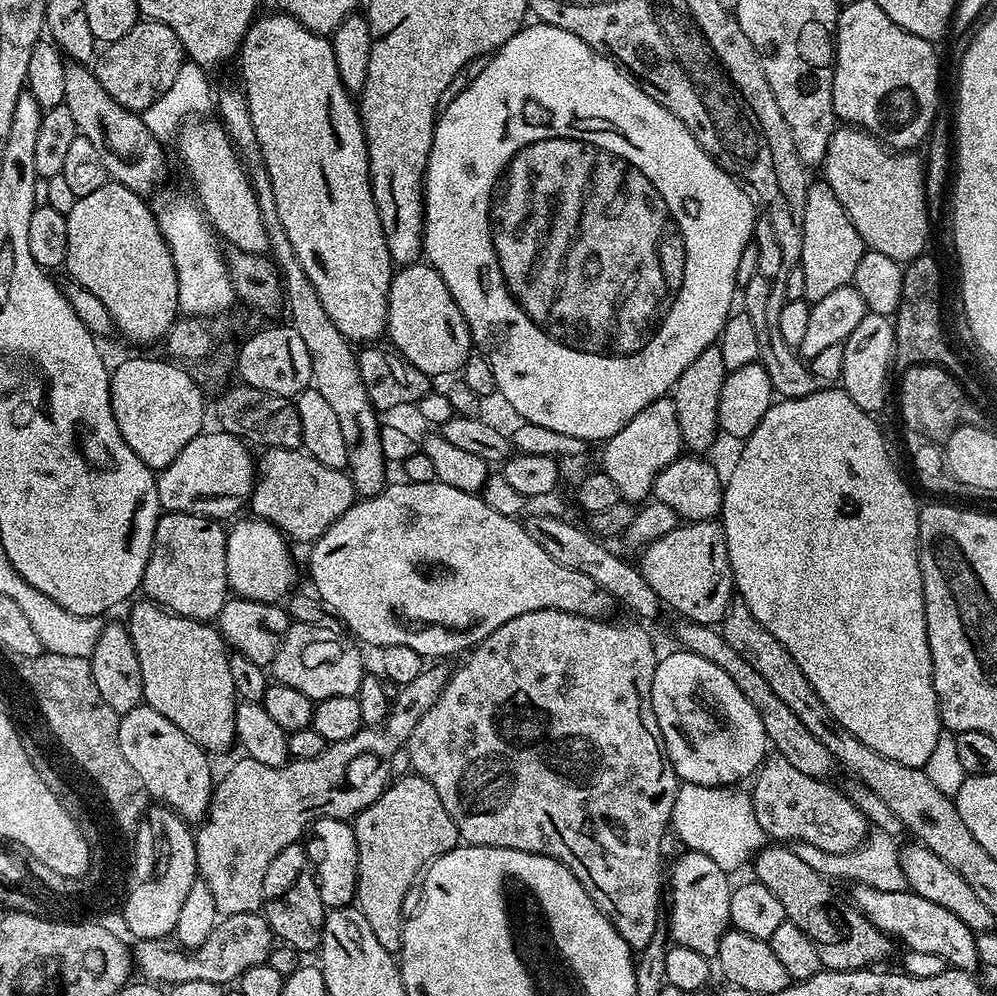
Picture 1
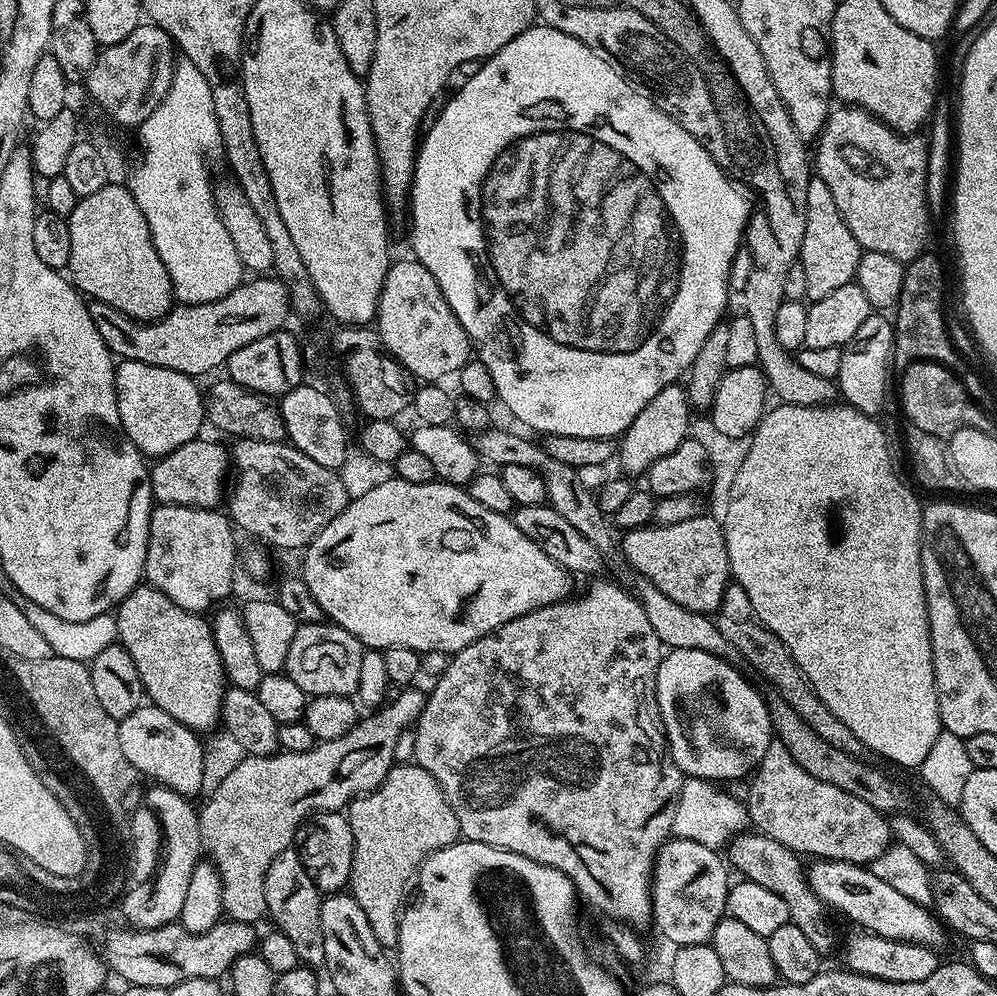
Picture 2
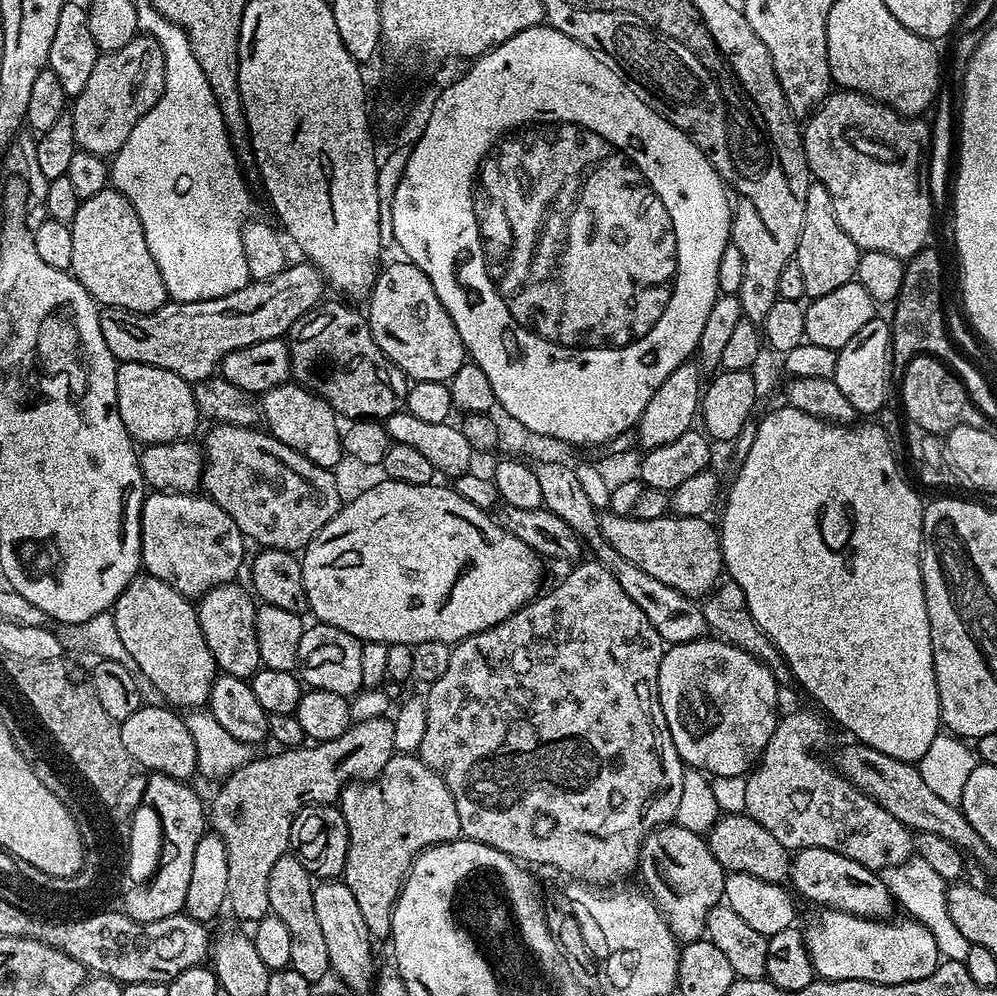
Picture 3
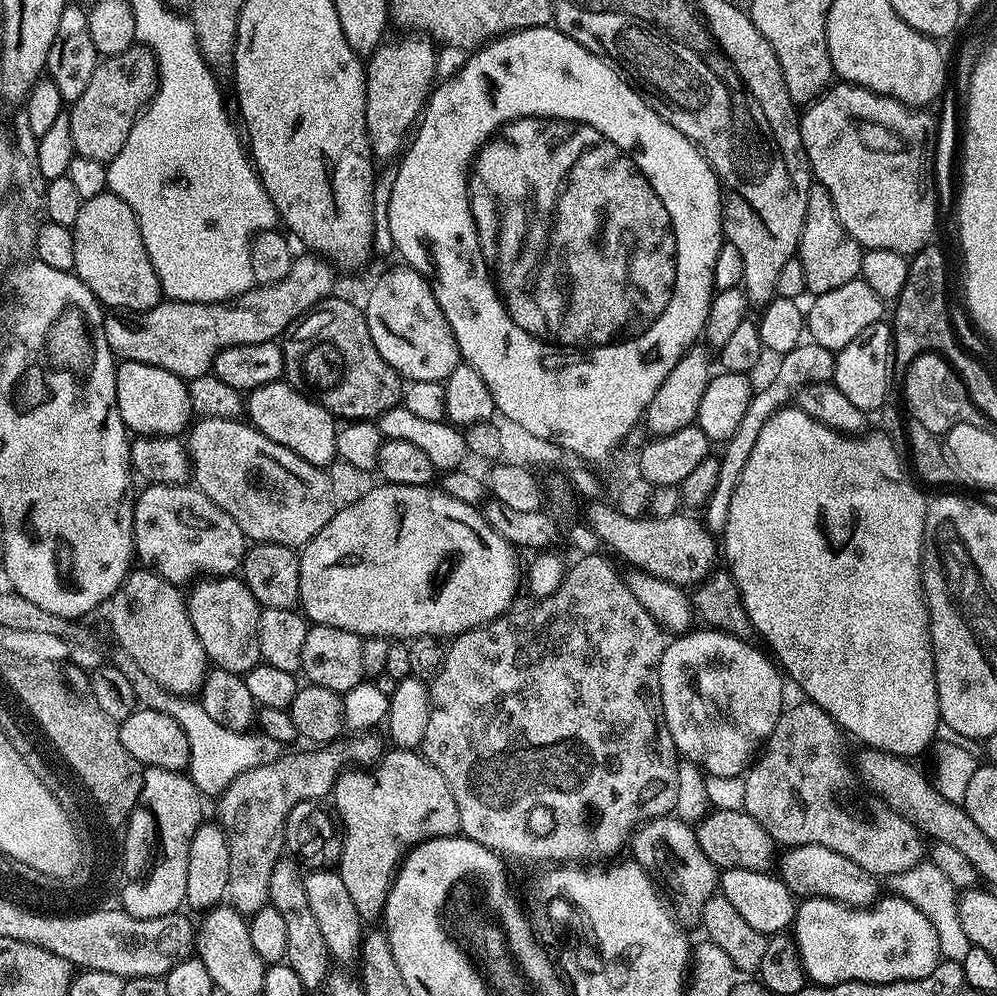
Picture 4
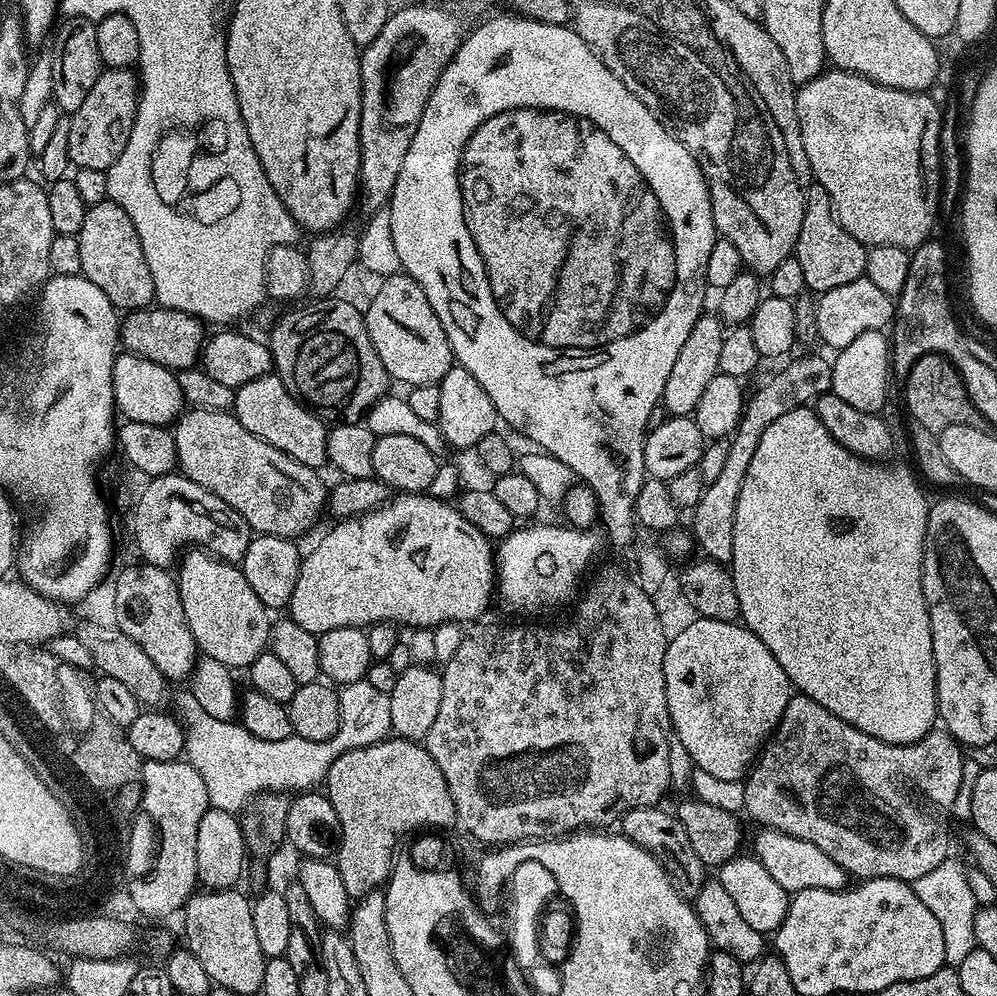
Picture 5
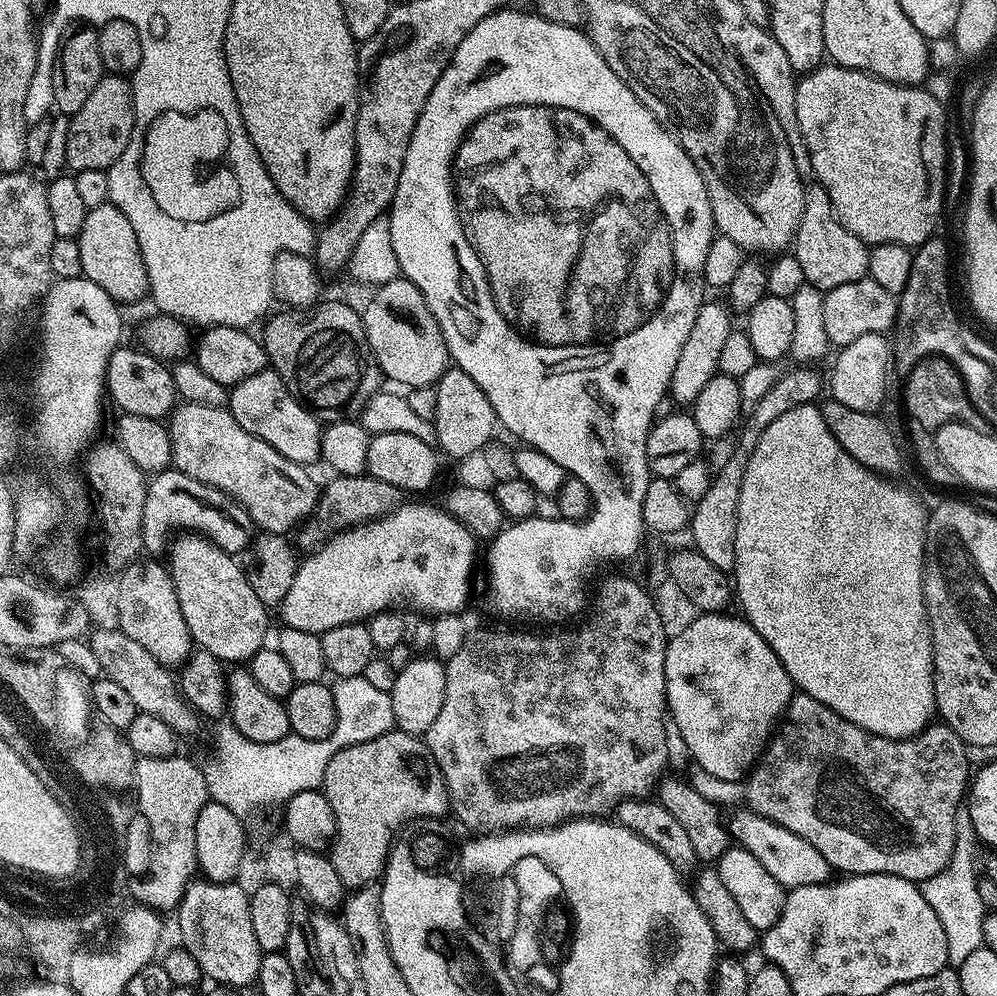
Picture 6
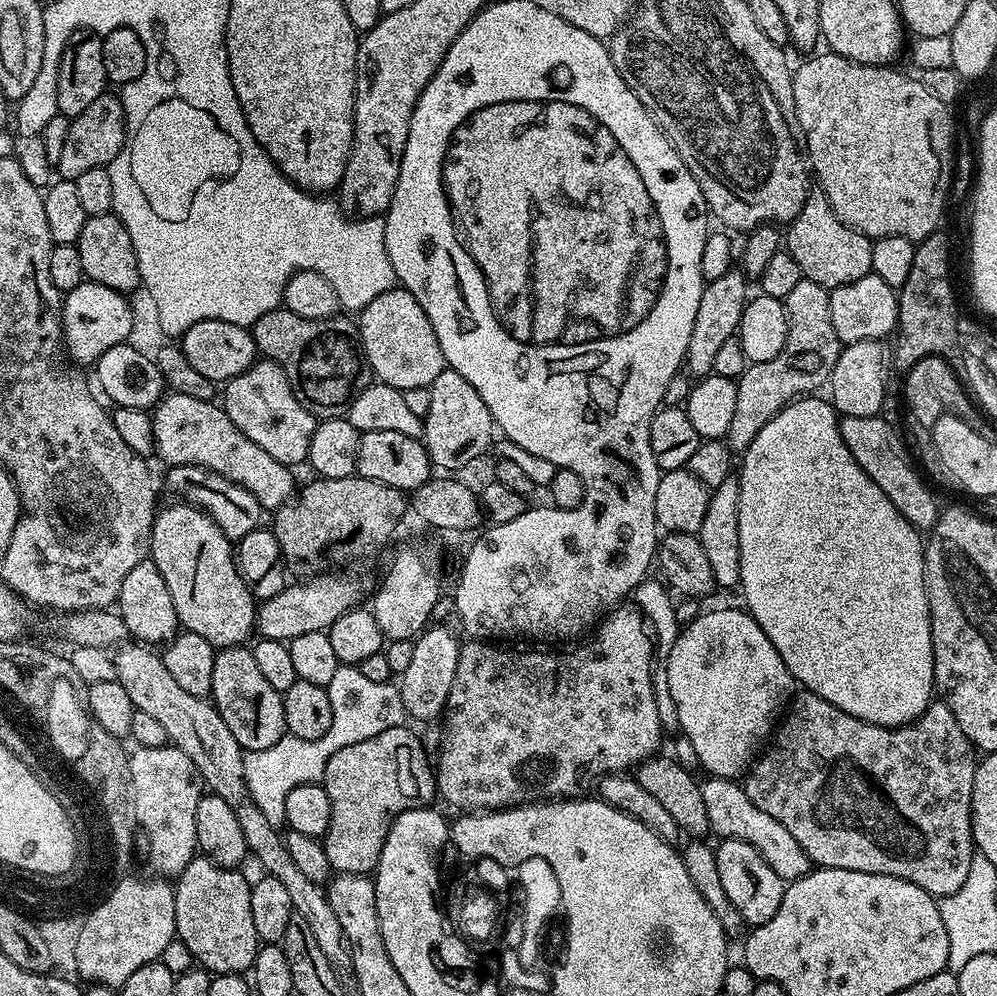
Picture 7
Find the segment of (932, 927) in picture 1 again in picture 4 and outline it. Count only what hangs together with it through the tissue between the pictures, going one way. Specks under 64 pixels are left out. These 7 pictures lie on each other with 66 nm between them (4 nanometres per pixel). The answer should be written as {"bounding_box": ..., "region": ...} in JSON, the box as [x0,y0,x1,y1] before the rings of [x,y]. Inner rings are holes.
{"bounding_box":[778,844,877,908],"region":[[[798,844],[787,849],[784,857],[781,855],[780,869],[778,875],[784,881],[784,885],[792,891],[793,896],[797,898],[807,898],[810,896],[821,896],[827,900],[837,900],[840,904],[849,904],[852,908],[861,908],[868,906],[877,899],[876,892],[877,877],[871,876],[862,866],[854,866],[850,858],[842,858],[842,854],[834,854],[834,850],[826,850],[826,846],[817,844]]]}

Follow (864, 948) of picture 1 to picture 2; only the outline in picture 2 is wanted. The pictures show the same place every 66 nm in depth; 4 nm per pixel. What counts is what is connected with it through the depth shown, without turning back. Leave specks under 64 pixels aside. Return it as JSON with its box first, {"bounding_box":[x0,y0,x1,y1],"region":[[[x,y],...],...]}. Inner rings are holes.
{"bounding_box":[726,830,836,954],"region":[[[745,830],[728,841],[726,860],[735,871],[736,868],[740,871],[739,875],[743,879],[758,882],[758,886],[778,894],[778,898],[786,902],[790,923],[798,926],[798,930],[802,930],[802,934],[806,934],[806,938],[814,942],[814,946],[821,954],[828,954],[828,951],[835,946],[836,932],[832,929],[831,922],[828,921],[829,909],[816,897],[814,890],[810,890],[808,873],[797,853],[782,846],[782,842],[774,842],[774,838],[764,836],[755,830]]]}

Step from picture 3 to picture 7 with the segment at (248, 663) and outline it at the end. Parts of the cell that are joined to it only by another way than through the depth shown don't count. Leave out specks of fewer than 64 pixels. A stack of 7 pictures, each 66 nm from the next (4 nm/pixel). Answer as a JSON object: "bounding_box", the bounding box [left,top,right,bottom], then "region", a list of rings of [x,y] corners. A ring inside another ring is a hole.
{"bounding_box":[150,502,257,648],"region":[[[172,502],[169,508],[161,507],[152,523],[152,546],[150,558],[174,598],[174,610],[180,619],[180,628],[199,634],[210,642],[213,648],[238,648],[245,643],[248,635],[253,635],[256,626],[257,601],[252,591],[242,582],[240,570],[236,566],[234,544],[225,538],[224,532],[208,513],[187,502]]]}

